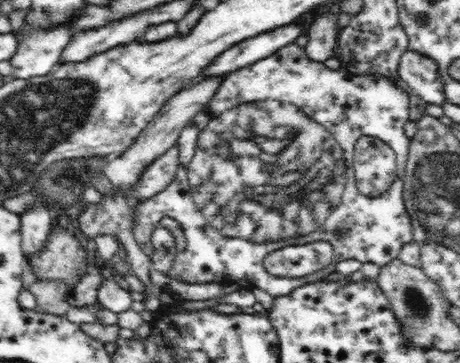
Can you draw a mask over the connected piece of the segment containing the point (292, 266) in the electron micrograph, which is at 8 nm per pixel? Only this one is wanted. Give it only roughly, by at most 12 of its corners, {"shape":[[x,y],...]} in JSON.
{"shape":[[328,243],[286,245],[264,269],[276,277],[306,277],[330,263]]}

